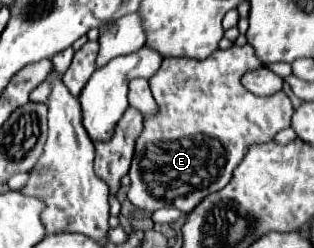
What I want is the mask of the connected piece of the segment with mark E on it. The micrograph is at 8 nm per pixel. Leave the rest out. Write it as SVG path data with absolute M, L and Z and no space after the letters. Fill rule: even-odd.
M233 45L228 49L217 49L207 59L163 59L159 71L149 79L153 97L157 101L155 117L145 117L145 125L135 143L135 155L129 169L131 187L127 199L143 211L157 211L161 207L177 207L183 213L193 211L207 195L223 189L233 169L243 161L247 149L255 143L273 141L275 133L291 127L293 105L289 97L279 91L269 97L257 97L241 85L243 74L259 68L262 62L256 57L253 47Z

